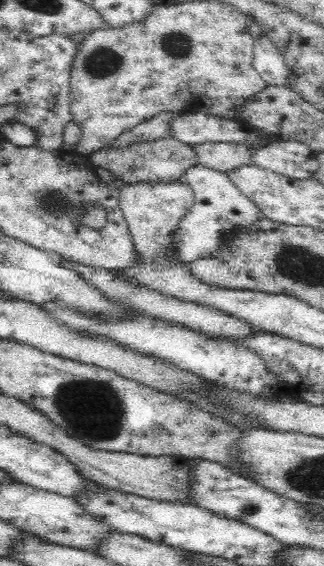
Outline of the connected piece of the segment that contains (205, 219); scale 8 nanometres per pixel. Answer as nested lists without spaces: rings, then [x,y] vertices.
[[[198,163],[184,170],[182,180],[193,188],[195,201],[186,216],[179,220],[178,228],[172,236],[170,257],[178,263],[187,264],[208,257],[208,254],[212,254],[219,247],[220,241],[227,233],[232,234],[236,230],[236,226],[254,224],[261,217],[258,207],[240,193],[224,172],[212,170]]]

